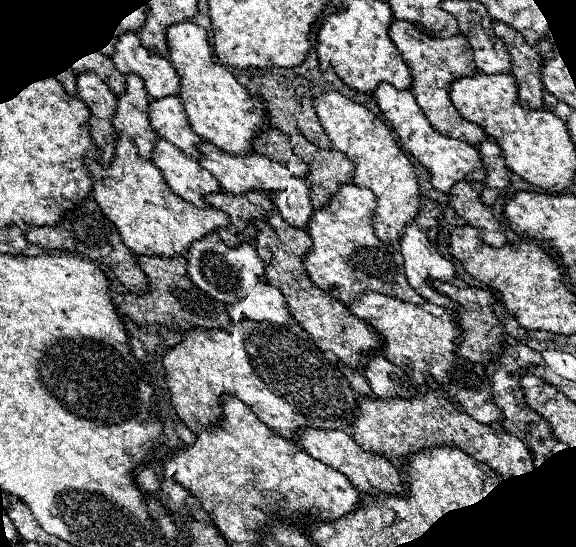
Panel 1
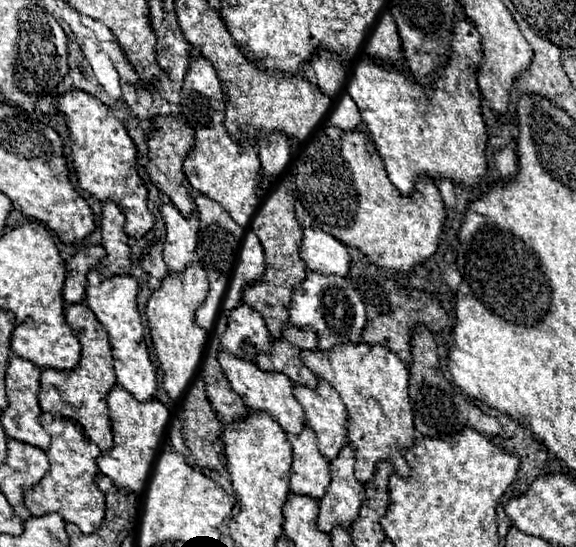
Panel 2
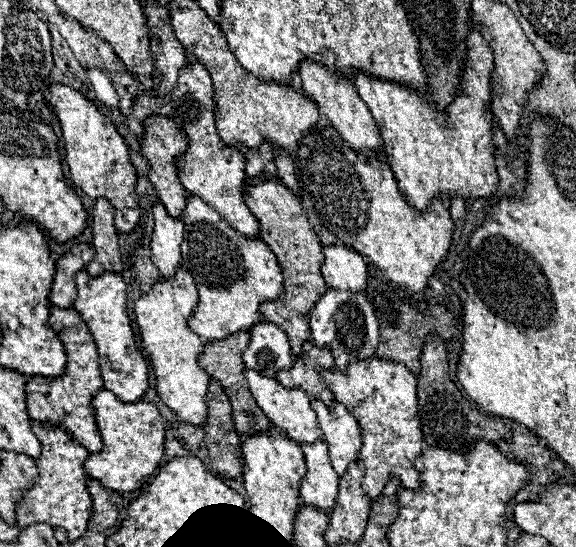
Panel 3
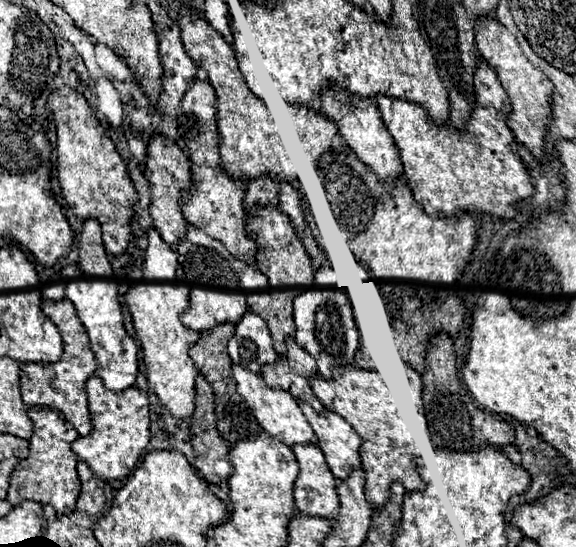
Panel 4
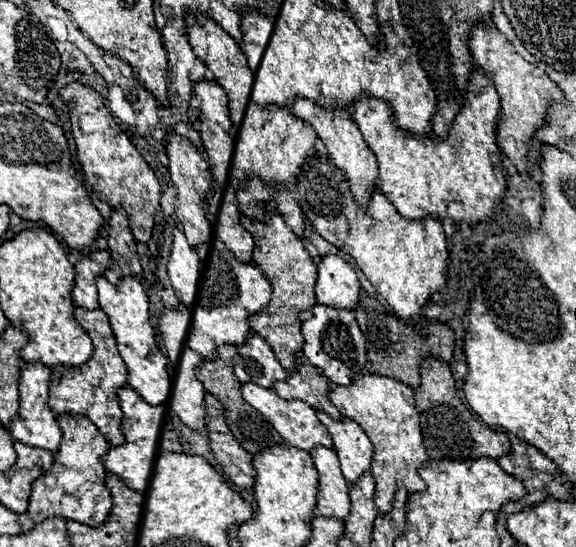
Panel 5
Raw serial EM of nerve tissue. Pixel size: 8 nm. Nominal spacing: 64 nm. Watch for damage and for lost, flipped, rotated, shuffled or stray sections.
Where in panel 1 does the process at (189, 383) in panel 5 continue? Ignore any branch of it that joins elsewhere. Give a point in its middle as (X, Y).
(378, 163)

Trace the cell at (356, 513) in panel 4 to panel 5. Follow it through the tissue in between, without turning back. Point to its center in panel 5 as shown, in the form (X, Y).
(358, 526)

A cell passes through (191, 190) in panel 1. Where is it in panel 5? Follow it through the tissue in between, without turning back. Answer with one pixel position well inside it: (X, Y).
(352, 445)

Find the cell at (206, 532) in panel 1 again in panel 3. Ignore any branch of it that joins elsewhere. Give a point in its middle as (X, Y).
(517, 65)

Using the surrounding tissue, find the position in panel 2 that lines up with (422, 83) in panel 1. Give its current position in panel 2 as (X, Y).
(98, 380)

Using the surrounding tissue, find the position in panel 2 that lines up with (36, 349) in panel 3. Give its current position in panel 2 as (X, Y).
(54, 344)

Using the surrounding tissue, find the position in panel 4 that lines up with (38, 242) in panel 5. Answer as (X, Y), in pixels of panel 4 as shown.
(12, 266)

